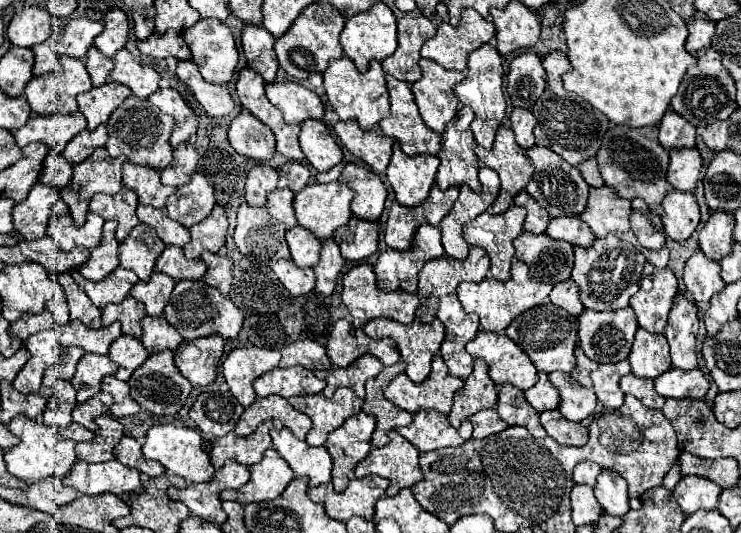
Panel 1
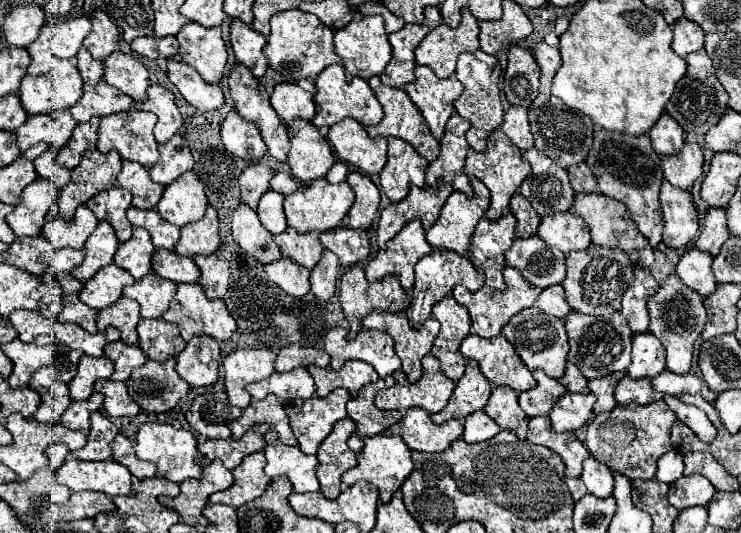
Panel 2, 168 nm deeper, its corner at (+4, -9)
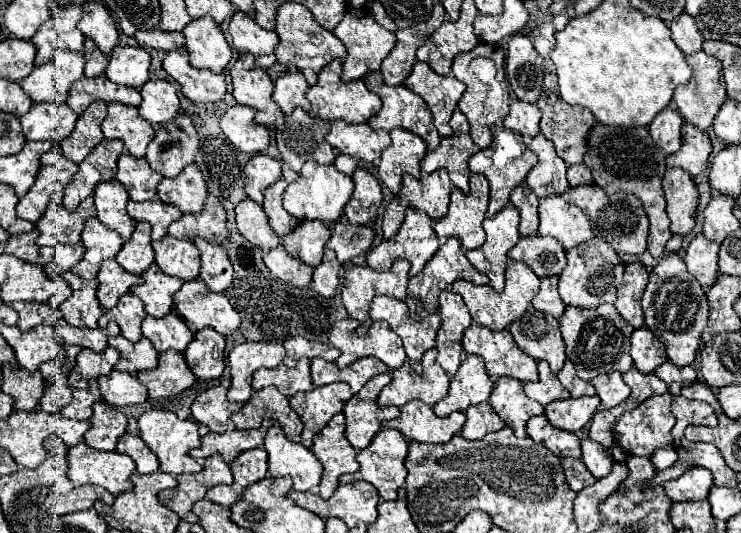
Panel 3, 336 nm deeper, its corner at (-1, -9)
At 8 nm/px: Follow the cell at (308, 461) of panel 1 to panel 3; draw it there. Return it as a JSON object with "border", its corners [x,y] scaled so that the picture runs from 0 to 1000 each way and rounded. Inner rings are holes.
{"border":[[[371,794],[358,816],[363,850],[363,887],[368,895],[395,895],[398,921],[425,921],[433,906],[433,869],[420,842],[390,827]]]}

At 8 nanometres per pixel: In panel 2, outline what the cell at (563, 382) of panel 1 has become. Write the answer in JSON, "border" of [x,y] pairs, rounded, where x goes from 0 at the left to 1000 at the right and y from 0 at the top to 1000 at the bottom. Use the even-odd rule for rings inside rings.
{"border":[[[764,737],[753,749],[748,767],[742,771],[742,790],[748,809],[761,812],[761,809],[777,809],[783,805],[796,782],[799,782],[799,764],[802,764],[802,741],[788,741],[788,737]]]}

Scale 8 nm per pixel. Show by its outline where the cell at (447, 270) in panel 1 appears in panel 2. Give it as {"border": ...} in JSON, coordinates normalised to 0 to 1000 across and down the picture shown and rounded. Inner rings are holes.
{"border":[[[586,467],[580,478],[570,482],[561,493],[561,531],[556,542],[556,561],[553,561],[553,583],[559,587],[575,587],[575,598],[583,587],[586,568],[591,568],[591,561],[610,553],[613,535],[626,535],[634,546],[642,546],[653,535],[653,516],[650,508],[645,508],[637,490],[626,478],[618,478],[613,471],[602,471],[602,467]]]}

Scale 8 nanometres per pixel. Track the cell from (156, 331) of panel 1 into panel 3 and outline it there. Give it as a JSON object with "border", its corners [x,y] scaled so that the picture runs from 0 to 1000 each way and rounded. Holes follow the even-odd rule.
{"border":[[[228,587],[217,598],[198,591],[193,598],[193,629],[206,644],[209,659],[215,662],[228,655],[247,662],[260,636],[260,625],[255,621],[255,614],[236,587]]]}

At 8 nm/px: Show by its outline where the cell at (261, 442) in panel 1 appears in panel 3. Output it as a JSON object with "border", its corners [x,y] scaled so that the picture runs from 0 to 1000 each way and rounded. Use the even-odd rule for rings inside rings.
{"border":[[[360,786],[355,790],[355,797],[350,805],[333,805],[333,809],[323,809],[323,805],[309,805],[304,812],[279,812],[271,824],[271,839],[260,842],[258,854],[263,861],[279,861],[285,854],[298,854],[306,869],[314,869],[320,854],[325,854],[333,842],[355,842],[355,824],[360,805],[368,797],[371,790]]]}

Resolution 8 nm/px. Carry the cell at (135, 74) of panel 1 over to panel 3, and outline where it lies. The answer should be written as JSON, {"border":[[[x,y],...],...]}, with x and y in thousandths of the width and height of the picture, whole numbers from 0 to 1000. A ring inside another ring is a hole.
{"border":[[[155,88],[142,144],[161,159],[190,167],[201,152],[204,103],[190,88]]]}

